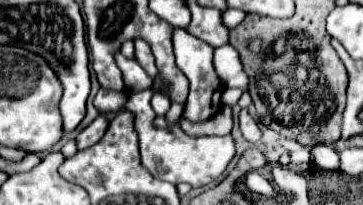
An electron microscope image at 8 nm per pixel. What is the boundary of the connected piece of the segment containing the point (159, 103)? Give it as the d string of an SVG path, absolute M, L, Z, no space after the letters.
M155 89L153 91L153 99L151 99L151 107L153 107L153 111L157 115L165 115L169 111L169 107L171 107L171 97L165 91Z

